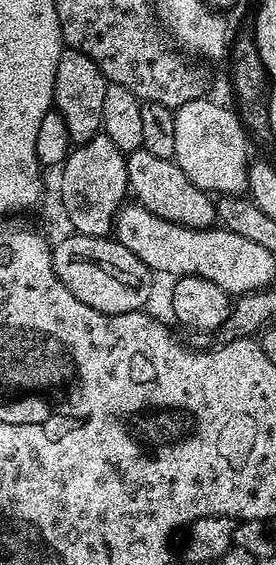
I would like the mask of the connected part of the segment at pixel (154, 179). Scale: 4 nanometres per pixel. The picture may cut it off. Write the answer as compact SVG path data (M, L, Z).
M145 148L126 154L126 159L130 196L138 204L153 211L153 215L190 229L210 229L216 224L212 194L195 186L175 160L161 159L161 155L153 155L153 151Z

